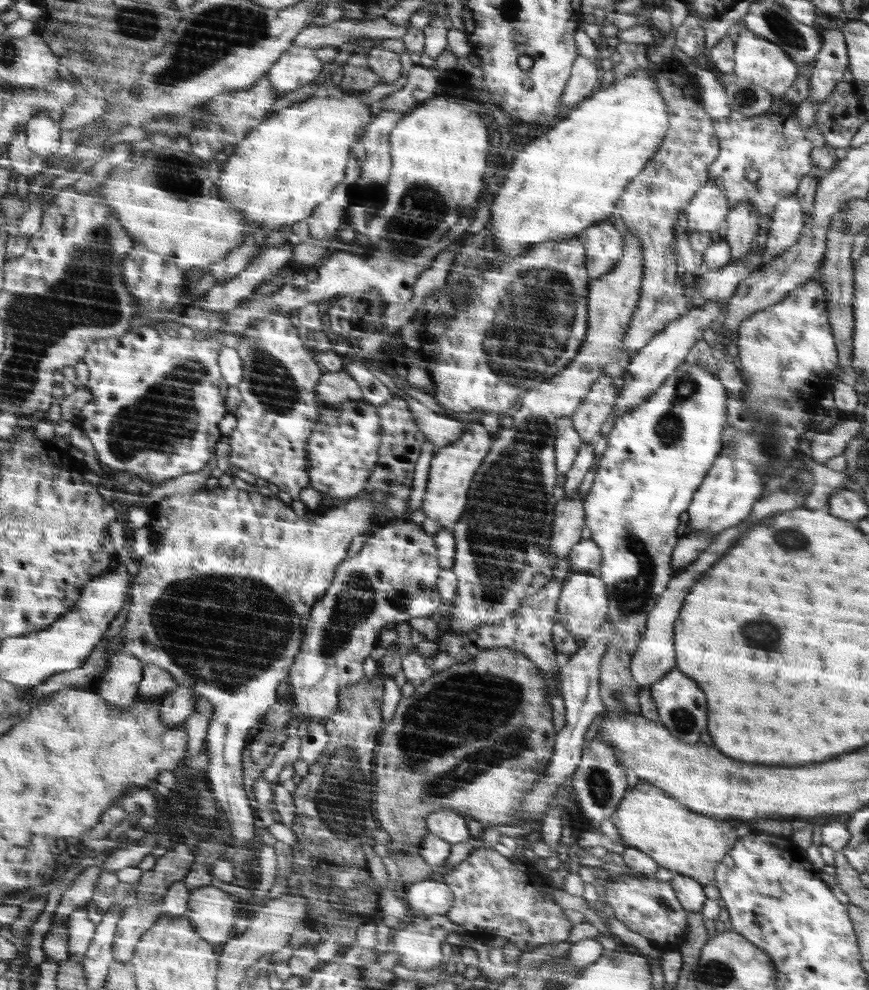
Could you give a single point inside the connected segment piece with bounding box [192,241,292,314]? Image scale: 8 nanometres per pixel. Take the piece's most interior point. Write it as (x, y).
(225, 296)

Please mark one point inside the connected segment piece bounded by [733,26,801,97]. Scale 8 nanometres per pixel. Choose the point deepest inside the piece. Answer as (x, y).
(758, 60)

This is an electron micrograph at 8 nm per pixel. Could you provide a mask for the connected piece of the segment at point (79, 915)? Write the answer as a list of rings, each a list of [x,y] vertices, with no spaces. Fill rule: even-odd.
[[[88,907],[78,908],[69,916],[70,950],[72,957],[84,963],[99,924],[90,918]]]

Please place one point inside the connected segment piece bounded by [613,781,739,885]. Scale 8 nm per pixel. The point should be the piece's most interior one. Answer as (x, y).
(680, 840)

